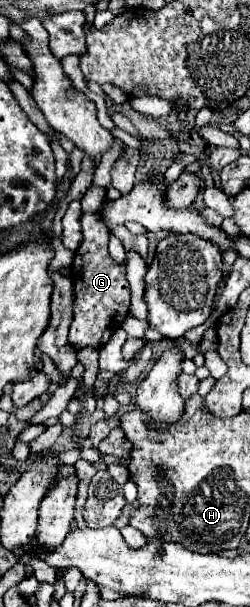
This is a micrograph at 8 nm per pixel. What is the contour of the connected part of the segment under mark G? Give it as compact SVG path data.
M83 213L81 215L81 233L83 241L75 253L71 265L71 279L75 285L75 319L69 331L69 343L75 351L83 347L99 349L109 337L121 327L123 319L129 313L131 291L129 281L125 277L125 263L115 263L107 251L109 229L101 221L99 213Z

